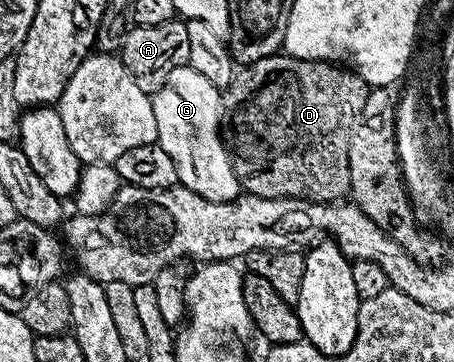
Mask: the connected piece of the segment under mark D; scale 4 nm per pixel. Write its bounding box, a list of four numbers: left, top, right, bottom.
[221,52,369,202]

